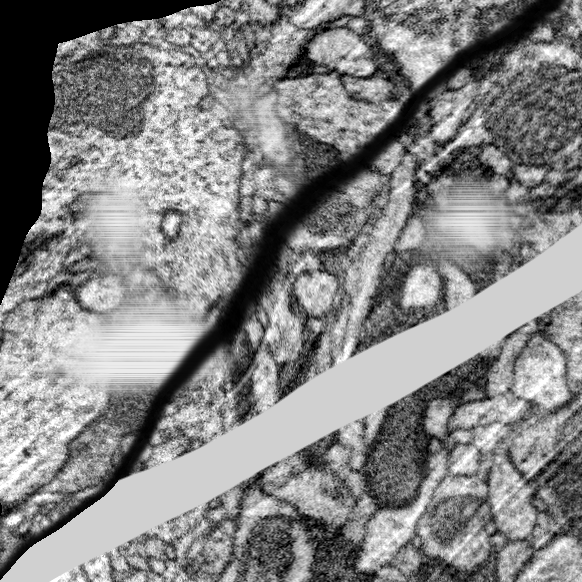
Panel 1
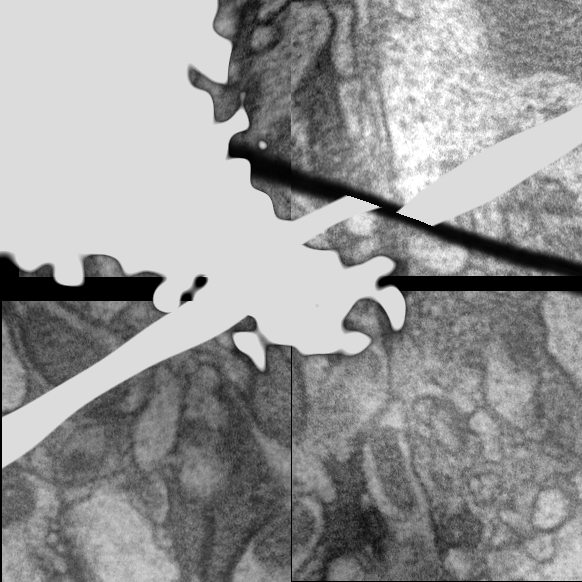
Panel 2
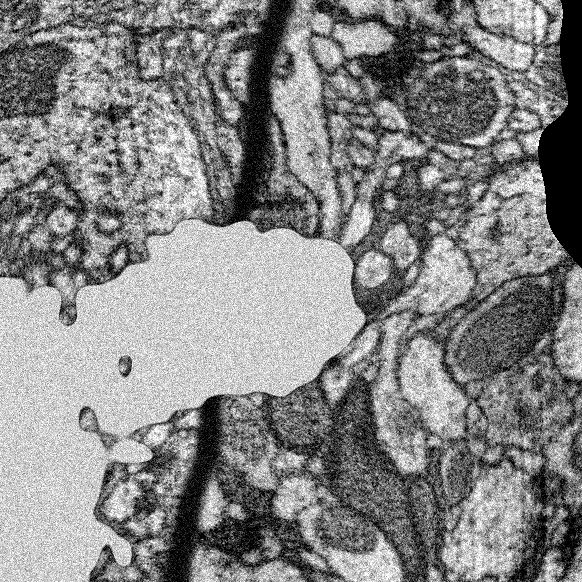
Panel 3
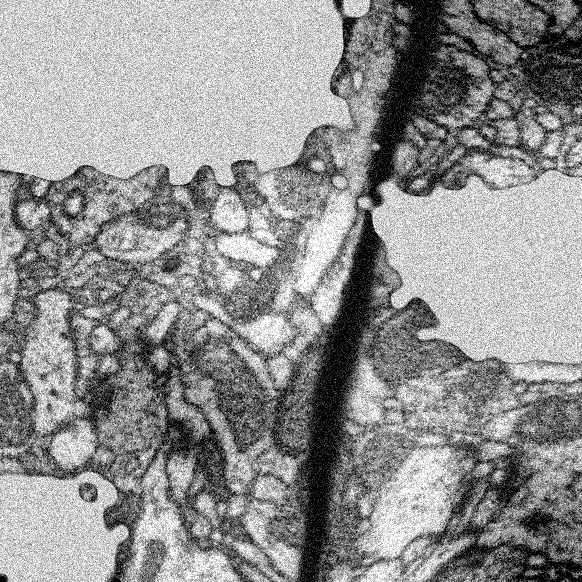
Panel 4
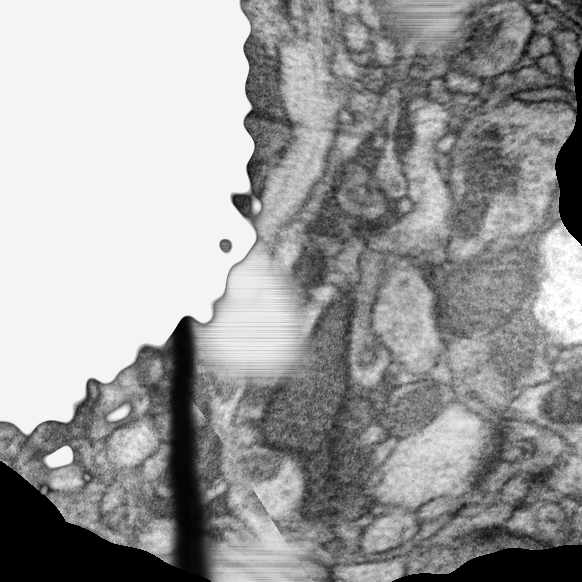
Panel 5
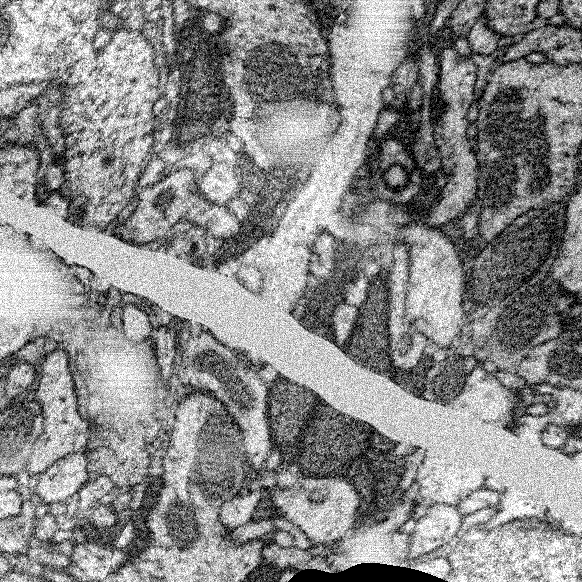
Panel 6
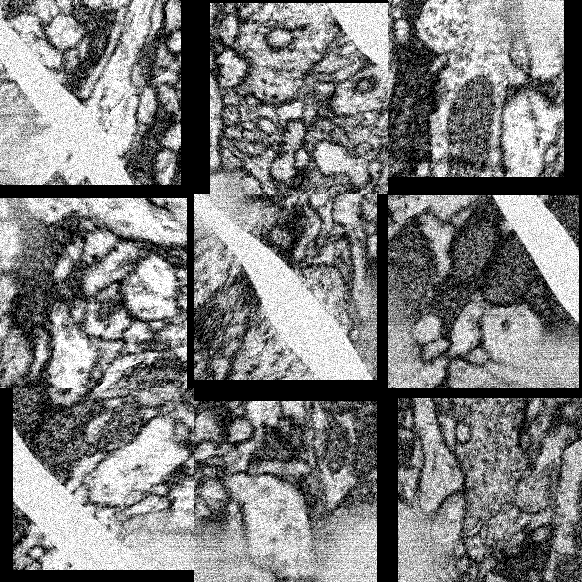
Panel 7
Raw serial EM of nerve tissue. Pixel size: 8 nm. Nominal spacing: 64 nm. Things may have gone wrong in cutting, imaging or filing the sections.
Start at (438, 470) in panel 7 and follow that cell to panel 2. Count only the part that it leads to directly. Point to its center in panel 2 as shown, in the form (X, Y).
(509, 389)

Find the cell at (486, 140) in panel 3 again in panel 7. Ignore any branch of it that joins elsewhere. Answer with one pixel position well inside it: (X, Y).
(152, 296)

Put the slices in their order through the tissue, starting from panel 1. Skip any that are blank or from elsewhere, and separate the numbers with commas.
1, 2, 3, 4, 5, 6, 7

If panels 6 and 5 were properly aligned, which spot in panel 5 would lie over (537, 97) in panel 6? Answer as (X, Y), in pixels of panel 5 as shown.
(519, 134)

